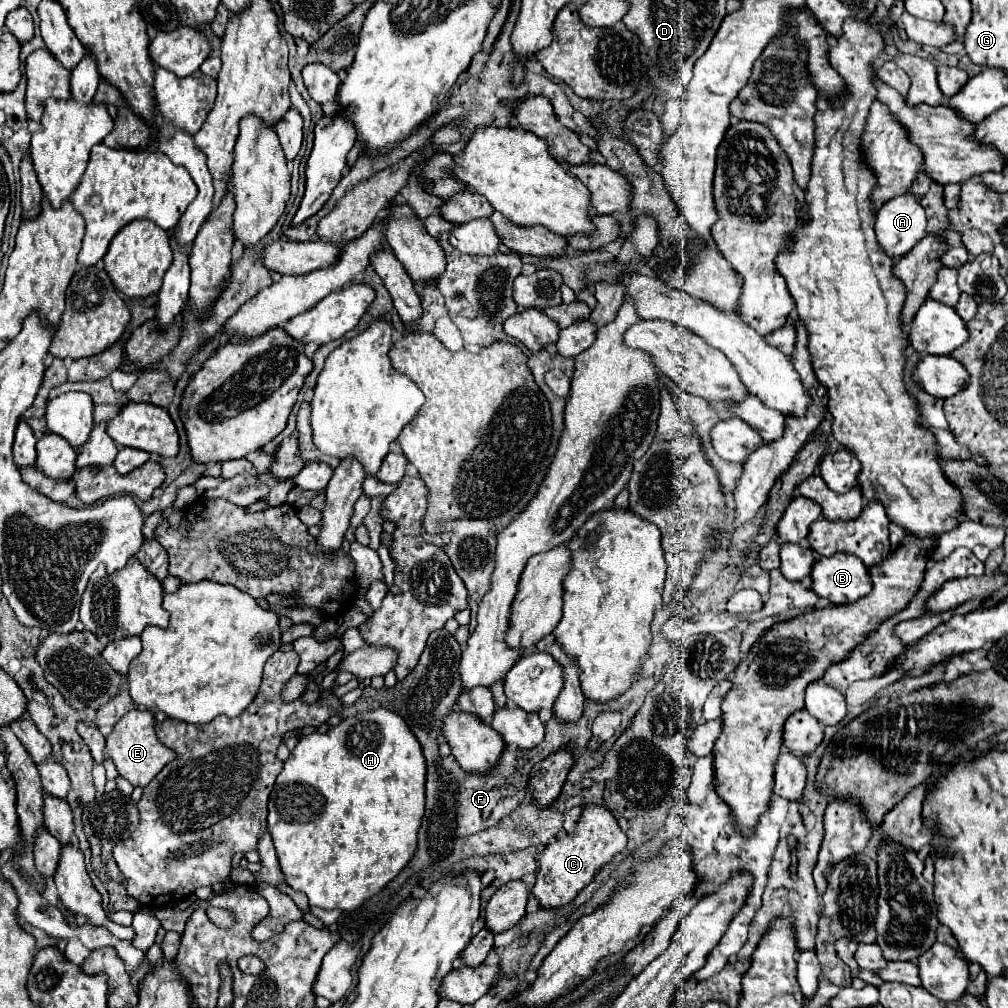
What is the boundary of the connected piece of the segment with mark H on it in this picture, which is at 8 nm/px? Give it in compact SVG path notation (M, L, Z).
M374 710L342 720L326 734L302 736L276 778L268 802L268 832L272 834L280 868L288 886L308 896L310 906L350 912L376 896L412 860L424 816L426 764L422 748L406 722L388 710Z

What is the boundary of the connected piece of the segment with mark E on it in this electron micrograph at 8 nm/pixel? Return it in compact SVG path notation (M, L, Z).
M132 710L126 716L122 716L122 720L118 720L118 724L106 740L106 752L114 760L118 774L134 786L146 786L162 766L174 760L174 752L170 752L170 748L160 744L160 740L156 738L154 724L156 720L150 710Z

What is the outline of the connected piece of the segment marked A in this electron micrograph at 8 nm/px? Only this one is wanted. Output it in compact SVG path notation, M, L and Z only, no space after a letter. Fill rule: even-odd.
M910 190L882 204L876 216L876 236L892 258L904 256L926 236L924 208Z

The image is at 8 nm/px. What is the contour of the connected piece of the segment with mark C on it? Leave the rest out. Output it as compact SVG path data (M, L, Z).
M588 804L576 824L574 834L560 834L554 844L546 846L538 856L538 878L532 886L532 894L538 900L540 908L558 908L572 902L578 892L588 886L596 872L612 862L616 854L622 854L628 846L626 834L618 828L614 816L602 808Z

